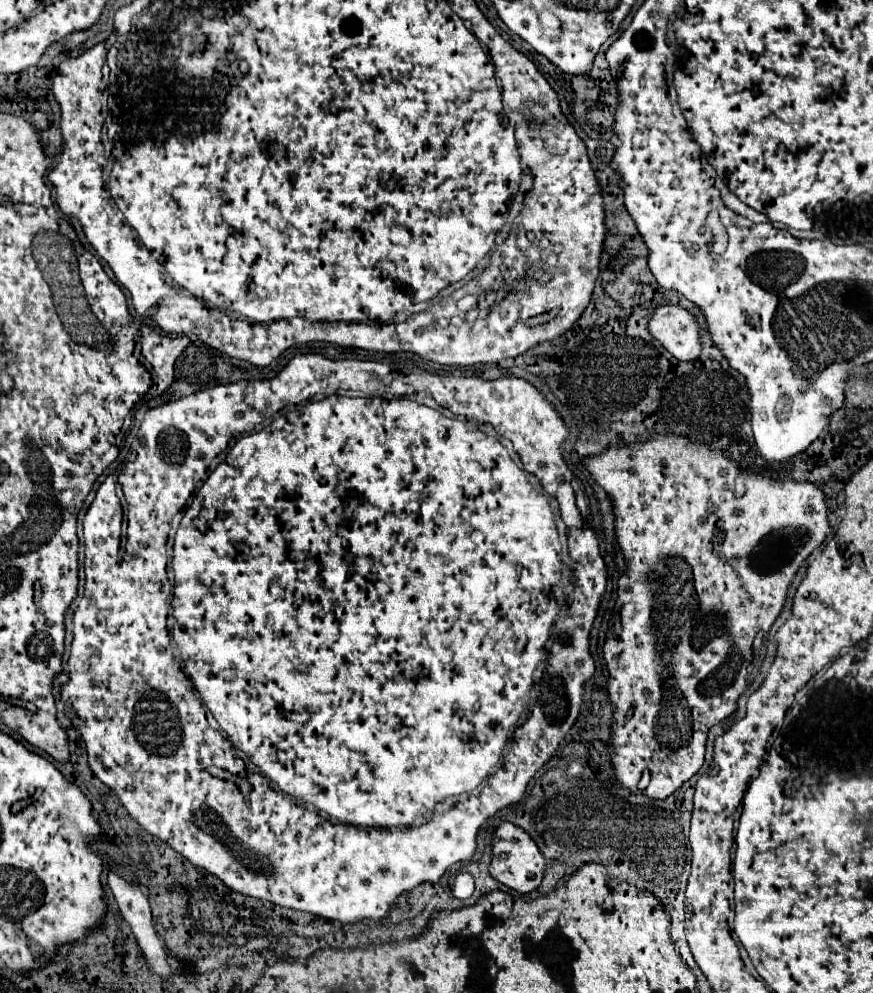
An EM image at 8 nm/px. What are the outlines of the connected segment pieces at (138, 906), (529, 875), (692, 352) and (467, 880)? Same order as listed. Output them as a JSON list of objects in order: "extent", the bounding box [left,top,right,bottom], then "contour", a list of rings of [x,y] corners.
[{"extent":[108,873,170,977],"contour":[[[114,873],[108,875],[108,887],[112,889],[112,893],[120,905],[122,917],[130,923],[150,969],[160,977],[168,977],[170,965],[166,961],[164,943],[158,939],[158,935],[154,931],[146,895],[142,893],[142,889],[138,885],[130,885],[130,881],[126,881],[124,877],[114,875]]]},{"extent":[488,821,544,893],"contour":[[[504,821],[492,833],[492,861],[490,861],[488,873],[498,883],[502,883],[518,893],[530,893],[540,885],[540,881],[544,877],[544,857],[538,851],[532,837],[524,829],[516,827],[514,823]]]},{"extent":[648,305,700,361],"contour":[[[660,305],[648,319],[650,335],[678,361],[692,361],[700,353],[698,323],[682,307]]]},{"extent":[452,873,474,899],"contour":[[[458,873],[454,877],[454,885],[452,885],[452,895],[456,899],[468,899],[474,893],[474,879],[470,873]]]}]

